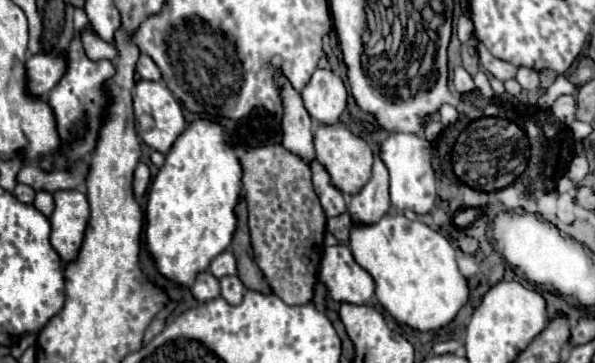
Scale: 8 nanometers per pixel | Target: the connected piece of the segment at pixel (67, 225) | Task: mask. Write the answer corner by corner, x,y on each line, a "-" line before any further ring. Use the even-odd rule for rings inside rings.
76,189
56,191
52,197
56,207
50,215
50,243
62,261
68,263
78,255
84,239
84,229
88,223
88,199
86,193

